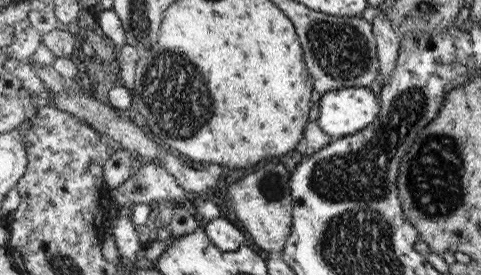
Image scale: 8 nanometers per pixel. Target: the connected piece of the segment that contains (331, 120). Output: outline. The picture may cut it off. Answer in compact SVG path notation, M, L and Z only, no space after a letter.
M350 87L324 93L319 102L319 127L331 137L361 132L381 112L381 103L370 88Z

